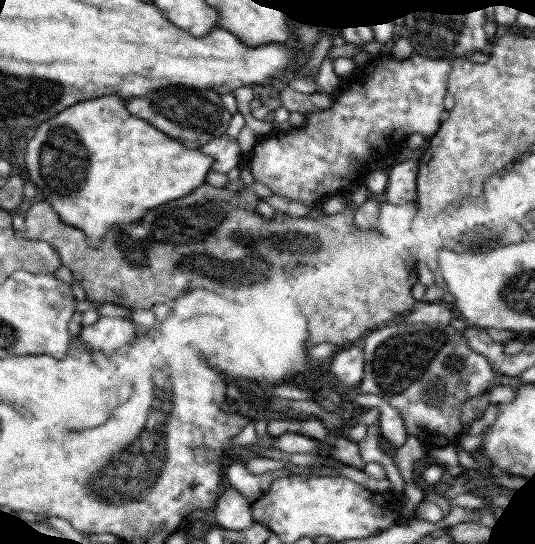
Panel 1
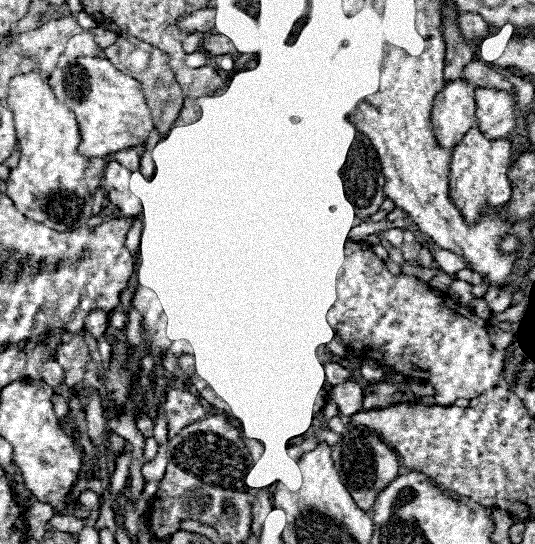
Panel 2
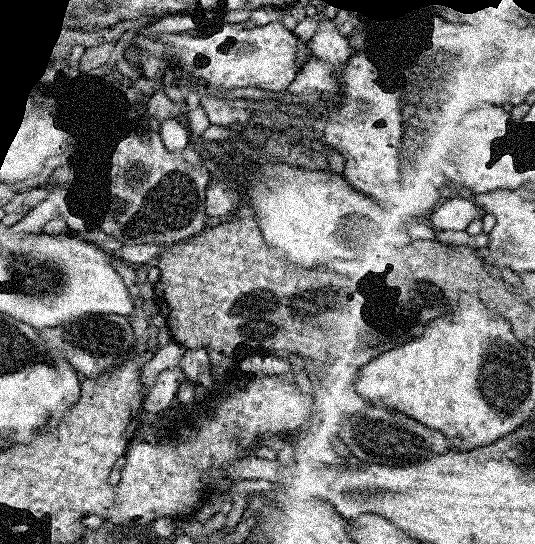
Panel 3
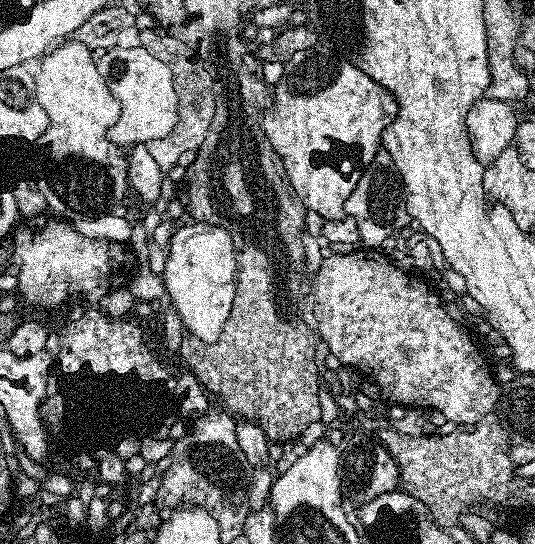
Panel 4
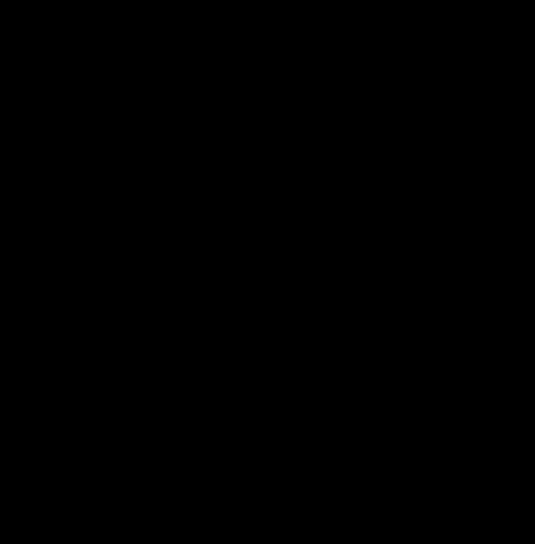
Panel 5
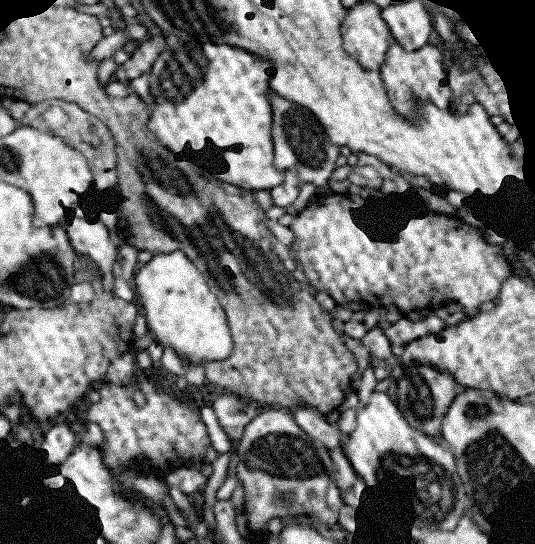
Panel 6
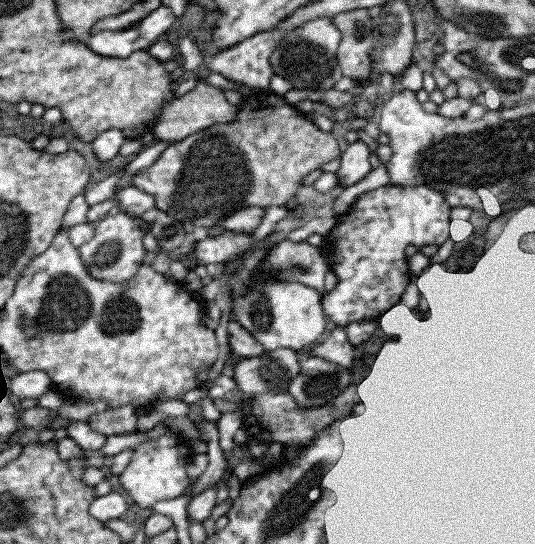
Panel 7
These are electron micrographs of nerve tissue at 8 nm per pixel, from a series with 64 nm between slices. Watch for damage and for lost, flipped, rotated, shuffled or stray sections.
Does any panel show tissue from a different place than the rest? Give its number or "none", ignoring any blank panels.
7

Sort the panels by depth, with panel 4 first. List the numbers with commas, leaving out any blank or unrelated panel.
4, 6, 2, 1, 3

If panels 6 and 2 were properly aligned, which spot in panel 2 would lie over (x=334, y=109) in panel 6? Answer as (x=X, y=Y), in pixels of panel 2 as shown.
(x=397, y=161)

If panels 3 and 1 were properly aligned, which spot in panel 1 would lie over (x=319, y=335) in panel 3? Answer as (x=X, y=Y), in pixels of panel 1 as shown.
(x=243, y=234)

